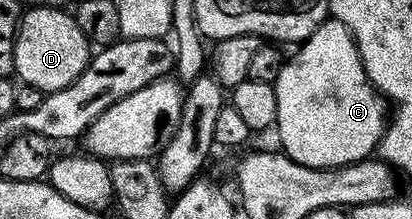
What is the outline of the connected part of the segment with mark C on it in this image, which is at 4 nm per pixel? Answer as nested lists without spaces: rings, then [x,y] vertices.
[[[327,19],[312,33],[305,41],[300,42],[296,46],[297,54],[294,57],[290,56],[285,62],[283,71],[279,71],[279,79],[275,82],[277,90],[277,123],[275,126],[275,134],[281,140],[280,148],[285,156],[291,158],[295,163],[303,163],[307,167],[315,167],[316,169],[334,169],[340,165],[350,165],[356,161],[364,161],[370,156],[369,153],[378,148],[381,144],[381,137],[385,133],[387,124],[387,102],[377,89],[369,81],[368,75],[365,73],[363,63],[359,59],[359,51],[357,44],[354,43],[352,35],[349,33],[349,28],[341,21]]]

